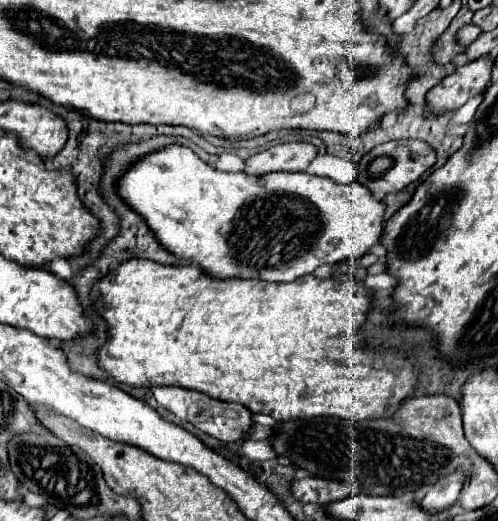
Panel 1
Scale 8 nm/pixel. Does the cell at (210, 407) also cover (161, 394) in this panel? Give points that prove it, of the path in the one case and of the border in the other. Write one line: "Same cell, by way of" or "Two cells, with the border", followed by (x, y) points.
Same cell, by way of (181, 393)

